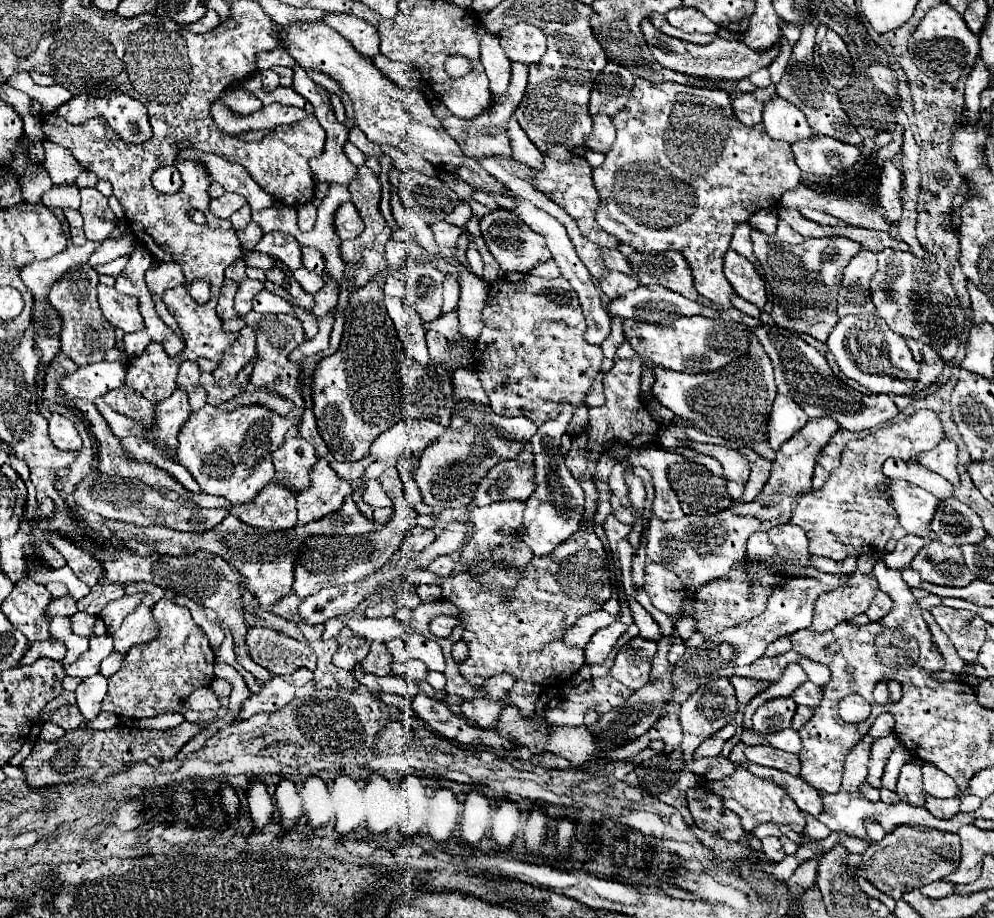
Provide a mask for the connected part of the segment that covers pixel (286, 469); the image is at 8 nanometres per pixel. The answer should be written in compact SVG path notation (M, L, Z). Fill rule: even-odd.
M299 434L289 436L273 454L277 478L287 478L295 492L309 486L309 468L315 464L315 448Z

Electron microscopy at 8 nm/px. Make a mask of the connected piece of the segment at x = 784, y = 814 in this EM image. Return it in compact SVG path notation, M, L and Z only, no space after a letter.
M737 764L735 772L729 778L723 778L723 780L717 780L717 782L705 782L705 788L711 790L713 794L717 794L723 800L723 804L741 818L741 824L747 832L751 832L761 822L773 820L775 824L789 824L795 832L803 834L803 828L806 824L805 816L797 808L793 798L789 794L785 794L781 790L781 786L777 786L775 782L763 780L763 778L751 774L743 764Z

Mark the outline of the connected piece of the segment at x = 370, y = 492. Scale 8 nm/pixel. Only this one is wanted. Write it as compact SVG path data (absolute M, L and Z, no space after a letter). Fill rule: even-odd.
M378 479L367 481L363 500L369 506L373 506L373 508L377 508L377 506L391 506L391 500L389 500L389 496L386 495Z

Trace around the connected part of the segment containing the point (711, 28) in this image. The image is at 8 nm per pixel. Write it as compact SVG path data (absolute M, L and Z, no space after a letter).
M675 8L667 14L667 20L671 26L682 29L685 32L717 33L720 29L711 22L703 12L691 10L691 8Z

